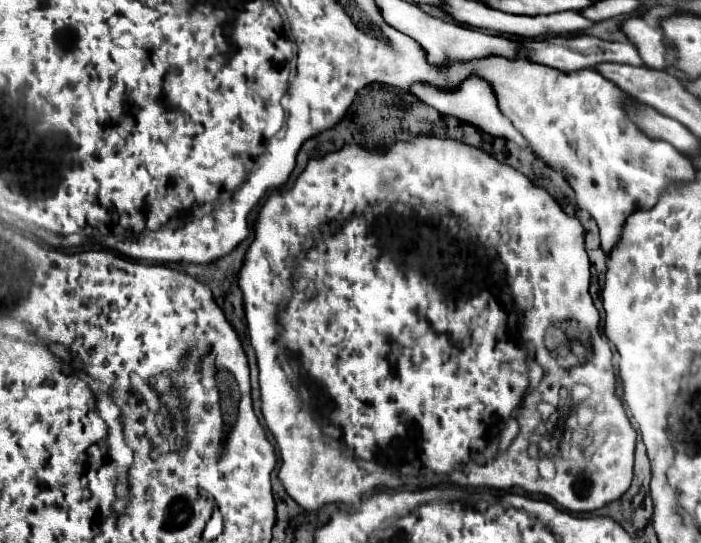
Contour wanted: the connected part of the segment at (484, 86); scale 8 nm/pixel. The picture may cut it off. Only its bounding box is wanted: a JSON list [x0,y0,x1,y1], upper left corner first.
[410,74,534,154]

